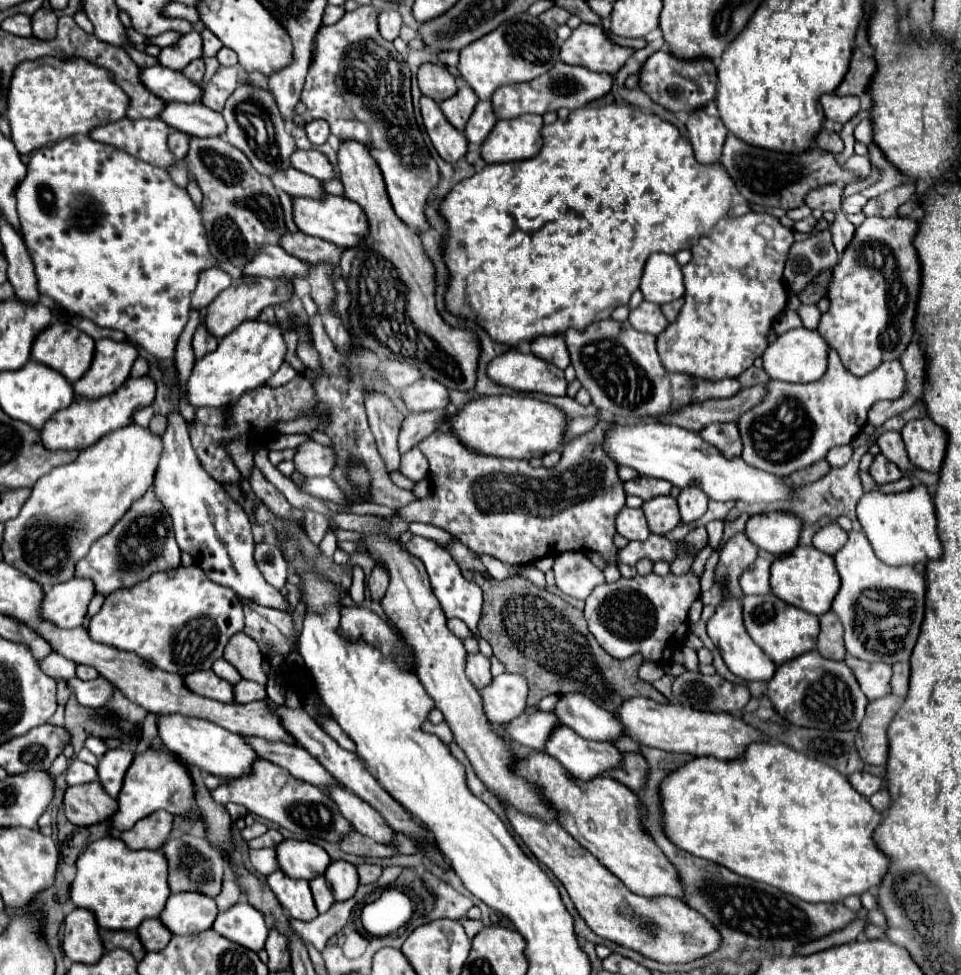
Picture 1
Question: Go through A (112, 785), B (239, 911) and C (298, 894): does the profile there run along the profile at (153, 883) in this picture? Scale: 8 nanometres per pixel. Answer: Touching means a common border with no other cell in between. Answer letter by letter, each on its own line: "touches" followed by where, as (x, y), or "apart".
A: apart
B: apart
C: apart

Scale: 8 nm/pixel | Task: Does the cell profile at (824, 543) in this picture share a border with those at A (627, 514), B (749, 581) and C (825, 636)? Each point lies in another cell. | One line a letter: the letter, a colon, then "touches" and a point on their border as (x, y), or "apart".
A: apart
B: apart
C: apart

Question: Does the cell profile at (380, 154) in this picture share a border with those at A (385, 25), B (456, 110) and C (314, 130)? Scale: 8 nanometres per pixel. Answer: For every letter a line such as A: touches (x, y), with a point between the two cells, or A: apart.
A: touches (379, 30)
B: apart
C: touches (320, 118)

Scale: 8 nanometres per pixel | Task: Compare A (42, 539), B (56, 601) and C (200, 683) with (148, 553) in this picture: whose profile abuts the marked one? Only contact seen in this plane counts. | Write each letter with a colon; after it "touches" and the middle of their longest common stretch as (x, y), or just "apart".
A: touches (110, 529)
B: touches (89, 579)
C: apart

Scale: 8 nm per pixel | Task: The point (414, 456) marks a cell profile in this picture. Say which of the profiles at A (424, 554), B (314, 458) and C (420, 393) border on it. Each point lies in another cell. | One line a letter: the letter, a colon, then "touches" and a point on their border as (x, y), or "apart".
A: apart
B: apart
C: apart

